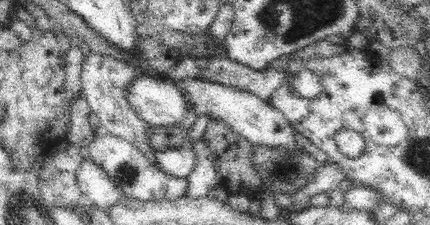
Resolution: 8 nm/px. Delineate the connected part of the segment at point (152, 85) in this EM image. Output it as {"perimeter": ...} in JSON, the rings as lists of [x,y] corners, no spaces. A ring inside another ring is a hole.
{"perimeter":[[[142,74],[132,79],[126,92],[132,110],[151,126],[180,125],[186,115],[180,89],[164,76]]]}

